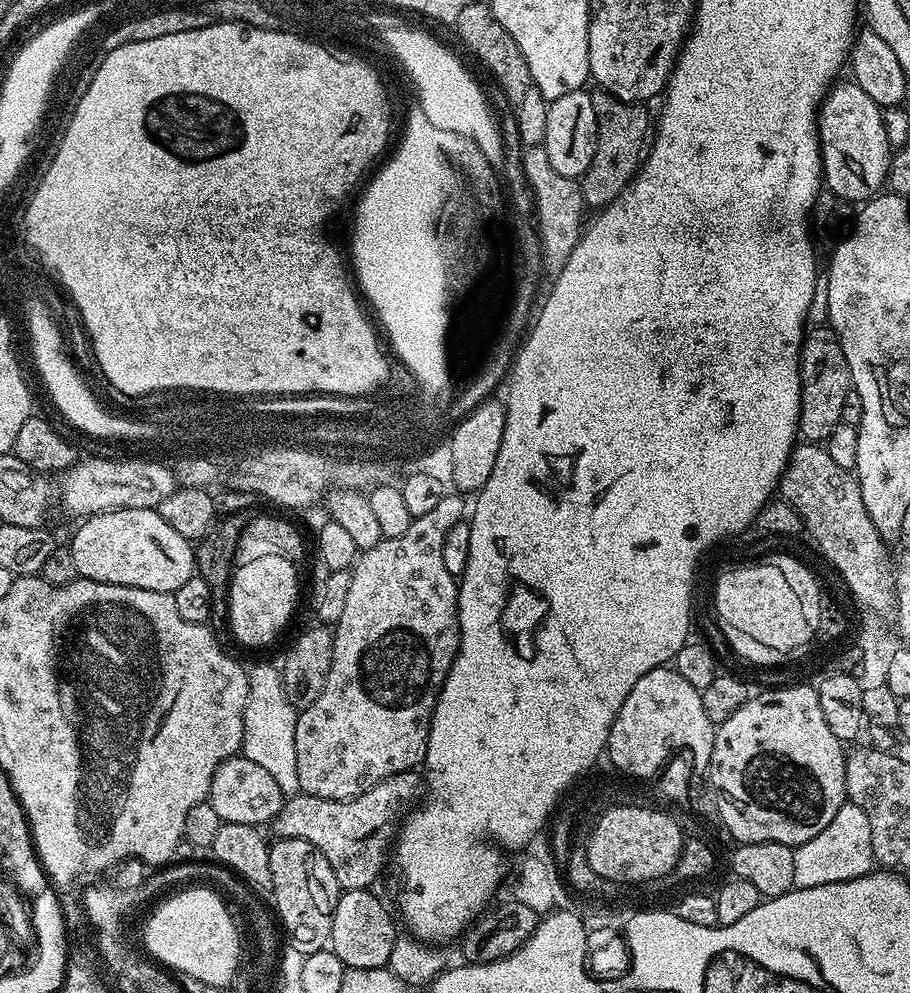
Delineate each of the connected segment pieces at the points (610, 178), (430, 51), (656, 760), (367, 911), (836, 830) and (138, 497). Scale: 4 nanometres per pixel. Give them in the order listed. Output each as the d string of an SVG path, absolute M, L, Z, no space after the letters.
M603 90L593 91L592 101L594 114L598 118L598 146L594 150L594 162L590 162L580 180L580 189L585 205L589 209L599 210L612 204L636 175L650 136L650 116L648 120L648 112L644 109L647 107L643 103L631 104Z
M419 27L412 32L392 32L388 44L399 52L403 65L412 71L420 84L420 107L432 123L439 129L464 135L478 146L489 165L500 166L505 154L500 125L490 107L489 97L488 100L484 97L483 90L476 85L475 78L464 69L463 62L446 45L439 44Z
M675 667L655 668L650 670L650 674L642 674L642 678L634 682L634 690L626 694L626 702L622 702L622 710L610 726L607 749L616 772L624 772L624 776L628 778L636 772L652 772L652 768L656 768L656 764L660 764L660 760L668 756L668 748L676 748L676 744L688 744L688 748L696 752L696 761L699 764L708 764L714 750L717 725L712 724L710 718L706 718L700 694L701 689L690 686L690 682L686 682L686 678L682 678L682 674L678 674Z
M371 889L343 891L335 907L330 949L346 968L374 969L387 965L397 940L398 930L385 904Z
M845 802L830 818L826 830L814 834L810 842L795 845L794 880L796 888L813 888L826 886L834 882L846 882L873 871L872 843L870 842L870 818L862 814L858 806Z
M88 456L77 459L66 473L68 481L64 493L58 500L75 518L87 518L99 512L109 512L119 508L155 508L178 487L176 476L164 464L156 460L111 460L108 456Z

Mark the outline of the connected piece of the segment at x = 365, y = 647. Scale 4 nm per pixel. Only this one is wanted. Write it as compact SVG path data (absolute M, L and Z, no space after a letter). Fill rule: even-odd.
M446 494L430 514L422 514L413 519L410 530L406 534L398 534L398 538L380 540L372 548L365 548L356 557L355 564L350 571L350 590L346 597L346 606L343 607L342 616L334 624L333 658L330 662L330 674L326 678L324 692L318 694L316 701L303 709L296 717L294 730L294 754L298 758L298 782L300 792L305 796L317 796L327 800L354 800L367 792L369 788L376 787L387 776L399 772L411 772L419 769L424 762L424 755L428 749L428 735L432 729L432 711L436 709L436 700L440 697L440 688L450 674L450 666L460 649L460 623L458 622L458 587L457 577L446 570L442 563L442 542L446 542L446 533L450 526L459 520L465 519L465 497L460 494Z

